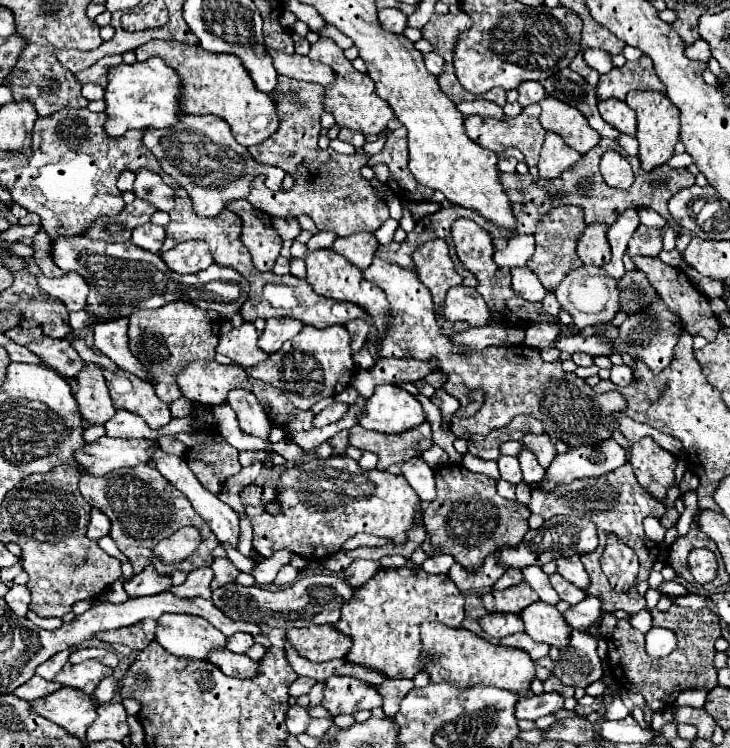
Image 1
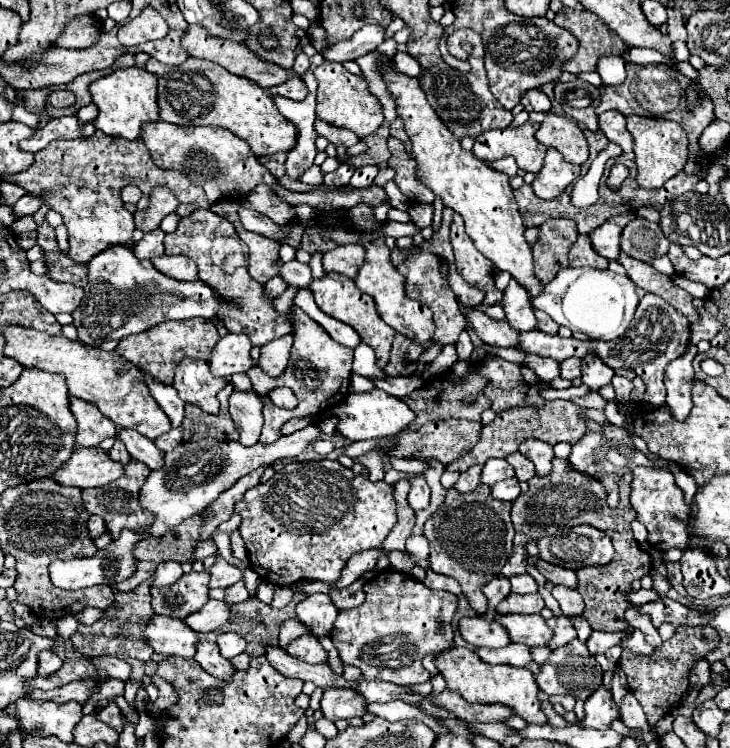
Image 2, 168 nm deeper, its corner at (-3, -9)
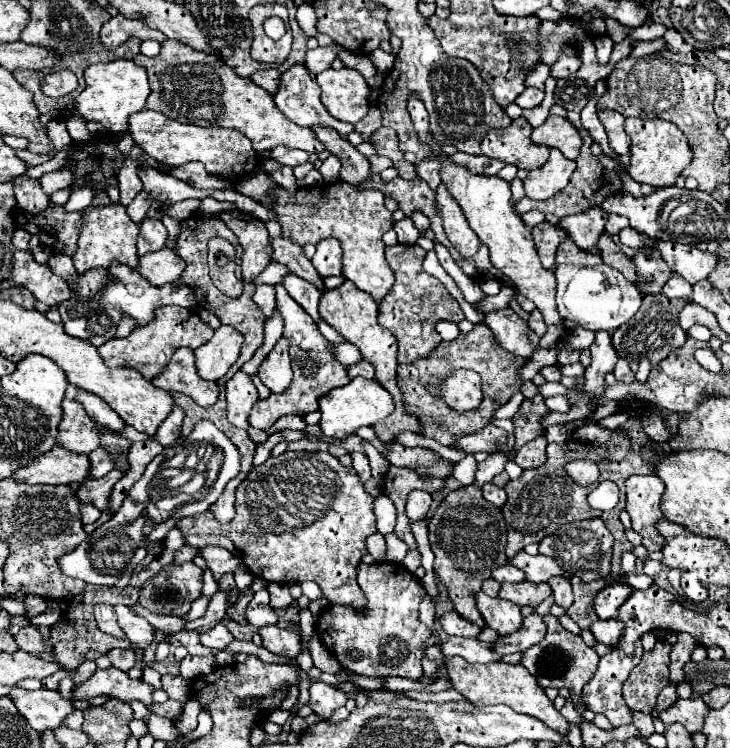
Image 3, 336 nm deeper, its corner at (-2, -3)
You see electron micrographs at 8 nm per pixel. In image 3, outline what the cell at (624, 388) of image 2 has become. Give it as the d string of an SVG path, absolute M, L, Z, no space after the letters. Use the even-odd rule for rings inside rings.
M619 359L619 361L617 361L617 365L615 365L615 369L613 369L613 375L615 375L617 381L621 381L621 383L633 383L633 381L635 381L635 375L633 375L633 371L629 369L629 363L627 363L625 359Z

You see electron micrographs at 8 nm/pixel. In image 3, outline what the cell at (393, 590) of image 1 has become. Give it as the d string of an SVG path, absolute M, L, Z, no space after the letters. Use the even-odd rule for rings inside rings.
M389 561L373 565L361 563L357 581L367 583L367 607L363 611L351 611L351 607L343 605L327 605L317 619L317 635L321 643L345 669L359 675L419 679L423 675L421 657L425 641L431 637L431 631L419 619L419 603L427 595L423 583L401 563Z

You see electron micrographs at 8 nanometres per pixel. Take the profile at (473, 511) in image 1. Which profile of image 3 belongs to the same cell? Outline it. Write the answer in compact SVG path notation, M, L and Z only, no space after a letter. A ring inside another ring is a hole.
M467 485L447 493L439 503L435 515L429 521L429 541L435 553L435 575L449 589L449 597L455 603L455 611L473 621L479 627L485 627L479 609L475 607L475 595L481 589L481 583L491 577L495 567L507 565L505 545L507 545L507 527L503 527L503 513L499 507L491 507L483 499L481 487Z

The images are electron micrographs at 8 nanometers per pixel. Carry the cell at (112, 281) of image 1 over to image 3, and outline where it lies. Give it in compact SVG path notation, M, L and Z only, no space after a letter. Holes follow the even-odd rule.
M111 263L111 267L107 271L111 275L111 283L107 283L107 287L103 287L101 297L97 297L97 299L95 297L91 297L91 299L71 297L59 305L65 333L69 333L71 337L87 339L89 343L99 347L101 343L109 341L109 337L115 337L115 327L119 325L119 321L125 313L137 321L137 327L143 327L155 317L155 309L159 309L159 307L165 307L165 305L179 305L185 309L197 307L195 291L191 291L191 287L187 287L187 285L167 283L167 287L155 287L155 285L147 283L147 279L143 279L143 275L139 275L137 267L131 269L131 267L125 267L123 263Z

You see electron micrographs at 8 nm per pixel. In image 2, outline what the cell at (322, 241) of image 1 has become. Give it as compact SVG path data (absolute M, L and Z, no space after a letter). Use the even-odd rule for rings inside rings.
M294 259L294 261L282 265L280 277L286 281L286 285L292 285L292 287L308 287L310 281L312 281L310 265L300 263L300 261Z

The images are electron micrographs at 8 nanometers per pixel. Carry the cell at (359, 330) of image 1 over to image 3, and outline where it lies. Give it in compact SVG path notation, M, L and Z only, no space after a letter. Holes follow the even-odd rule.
M287 275L283 281L283 287L295 301L299 301L299 305L315 319L315 323L321 321L321 315L317 309L321 291L313 283L307 283L307 279L299 279L297 275Z

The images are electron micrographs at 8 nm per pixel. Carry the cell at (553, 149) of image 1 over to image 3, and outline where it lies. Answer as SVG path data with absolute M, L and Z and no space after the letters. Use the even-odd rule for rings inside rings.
M551 149L551 155L547 163L539 169L533 169L527 179L523 181L525 185L525 195L529 199L549 199L555 193L559 193L563 187L569 185L569 179L575 171L575 161L567 159L563 153Z

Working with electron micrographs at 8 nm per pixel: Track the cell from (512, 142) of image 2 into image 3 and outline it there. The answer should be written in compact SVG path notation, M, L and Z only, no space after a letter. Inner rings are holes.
M517 117L509 127L497 127L487 131L481 141L481 151L487 157L513 163L519 169L533 171L541 167L549 157L549 147L531 143L533 127L525 117Z

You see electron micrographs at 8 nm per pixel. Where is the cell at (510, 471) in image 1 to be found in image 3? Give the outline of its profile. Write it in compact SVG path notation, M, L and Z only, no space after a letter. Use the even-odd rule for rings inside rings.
M485 483L483 485L483 497L489 501L489 503L493 503L493 505L497 505L497 507L503 507L503 503L505 503L505 489L501 489L501 487L495 487L495 483Z

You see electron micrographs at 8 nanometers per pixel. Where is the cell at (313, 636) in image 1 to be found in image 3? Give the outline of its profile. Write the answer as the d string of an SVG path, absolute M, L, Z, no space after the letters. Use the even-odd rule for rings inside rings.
M269 625L269 627L261 627L259 635L263 637L263 647L269 649L271 653L275 653L275 655L295 659L303 651L301 637L297 633L293 633L293 631L289 631L289 629Z

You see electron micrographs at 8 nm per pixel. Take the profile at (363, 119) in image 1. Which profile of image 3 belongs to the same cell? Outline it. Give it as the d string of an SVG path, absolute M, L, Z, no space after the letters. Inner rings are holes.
M327 69L313 79L321 87L321 103L339 121L357 123L369 113L369 85L359 71Z

